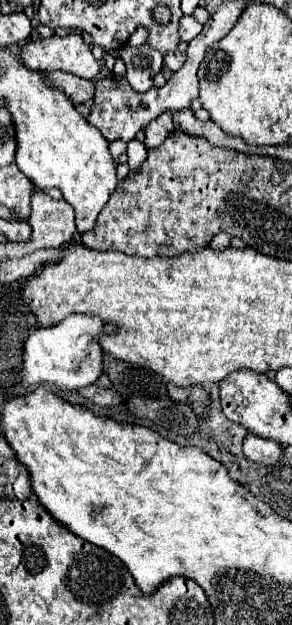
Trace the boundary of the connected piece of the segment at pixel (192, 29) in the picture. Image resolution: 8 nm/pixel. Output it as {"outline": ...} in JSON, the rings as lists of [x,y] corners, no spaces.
{"outline":[[[183,17],[179,23],[179,35],[181,41],[193,41],[201,33],[203,25],[195,17]]]}

